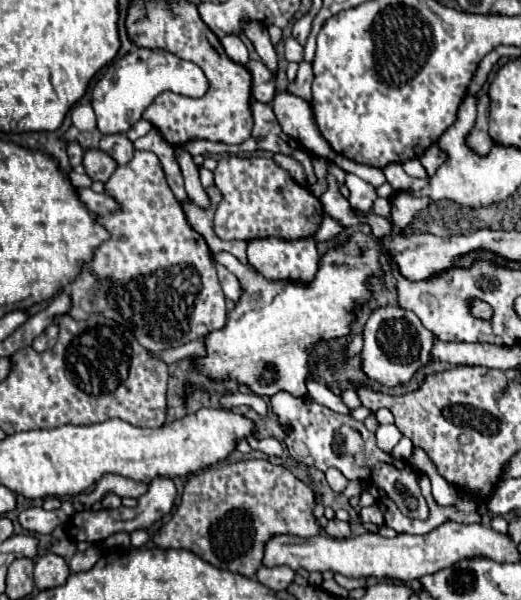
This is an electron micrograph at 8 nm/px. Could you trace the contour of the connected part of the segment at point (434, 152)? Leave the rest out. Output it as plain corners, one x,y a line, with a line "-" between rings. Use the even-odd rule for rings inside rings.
433,144
431,148
425,150
425,154
423,154
423,158
421,158
421,164
425,166
425,170
427,170
429,178
431,178
431,176
435,174
435,170
437,170
445,160
447,160
447,154
445,154
437,144

